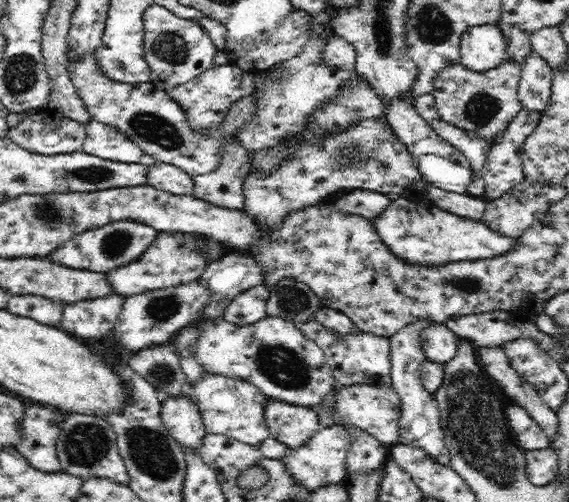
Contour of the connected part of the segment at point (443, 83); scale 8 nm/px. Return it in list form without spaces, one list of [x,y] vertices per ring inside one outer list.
[[[507,59],[498,69],[488,69],[482,74],[468,72],[460,63],[444,69],[435,80],[435,90],[431,93],[438,118],[480,137],[488,144],[493,143],[523,109],[519,100],[521,68],[520,63]]]

